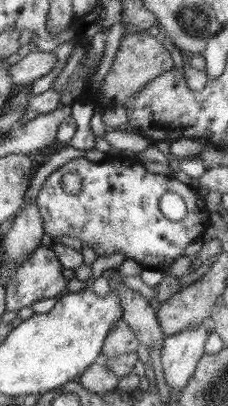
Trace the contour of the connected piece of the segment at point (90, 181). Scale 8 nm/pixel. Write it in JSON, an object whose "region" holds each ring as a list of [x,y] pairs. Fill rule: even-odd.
{"region":[[[119,154],[116,157],[106,158],[106,160],[100,162],[90,162],[90,160],[87,160],[86,157],[74,158],[68,161],[63,166],[53,171],[47,177],[46,181],[42,185],[42,188],[38,191],[38,196],[35,202],[37,203],[38,209],[40,210],[40,215],[42,216],[43,219],[44,231],[48,233],[50,237],[60,237],[60,235],[69,235],[70,237],[78,237],[80,241],[88,245],[88,247],[92,248],[97,253],[98,256],[107,256],[110,255],[111,253],[116,253],[116,251],[119,251],[120,253],[123,253],[125,255],[125,259],[133,259],[134,261],[139,263],[141,267],[144,269],[157,268],[158,270],[166,271],[166,268],[173,261],[175,261],[178,257],[183,255],[184,249],[186,249],[186,247],[188,247],[190,243],[202,238],[203,234],[205,233],[205,230],[210,225],[210,211],[207,208],[205,197],[200,194],[196,183],[187,185],[186,183],[178,180],[178,178],[175,178],[174,173],[169,175],[151,173],[150,170],[148,171],[146,170],[146,168],[144,168],[144,165],[139,159],[127,157],[122,154]],[[67,173],[75,173],[81,179],[81,188],[76,195],[69,194],[62,185],[62,178]],[[168,192],[178,193],[178,195],[181,195],[182,199],[184,199],[186,209],[188,209],[188,211],[186,212],[186,217],[184,217],[184,219],[181,219],[180,221],[170,221],[167,217],[164,217],[164,214],[159,209],[159,201],[161,195],[164,195],[165,193]]]}

